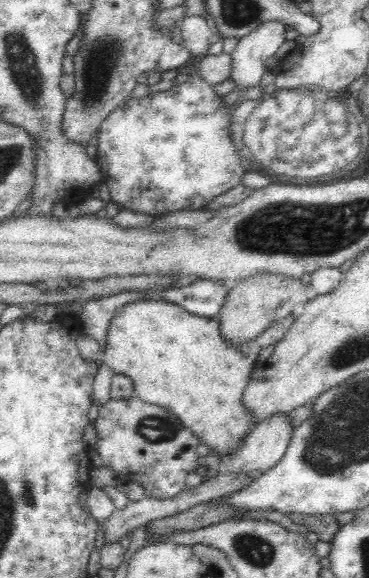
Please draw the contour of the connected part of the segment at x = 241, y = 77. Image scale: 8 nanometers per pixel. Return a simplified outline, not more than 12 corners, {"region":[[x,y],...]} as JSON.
{"region":[[270,21],[239,38],[230,54],[232,91],[262,85],[265,62],[284,44]]}

